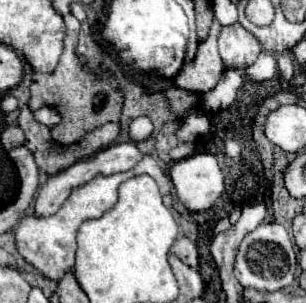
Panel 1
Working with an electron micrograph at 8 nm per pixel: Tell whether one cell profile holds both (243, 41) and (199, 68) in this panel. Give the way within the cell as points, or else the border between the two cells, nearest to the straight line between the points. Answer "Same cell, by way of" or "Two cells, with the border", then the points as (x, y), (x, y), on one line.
Two cells, with the border (222, 27), (221, 33), (218, 37), (218, 51), (221, 55), (221, 58), (223, 59), (224, 65)

